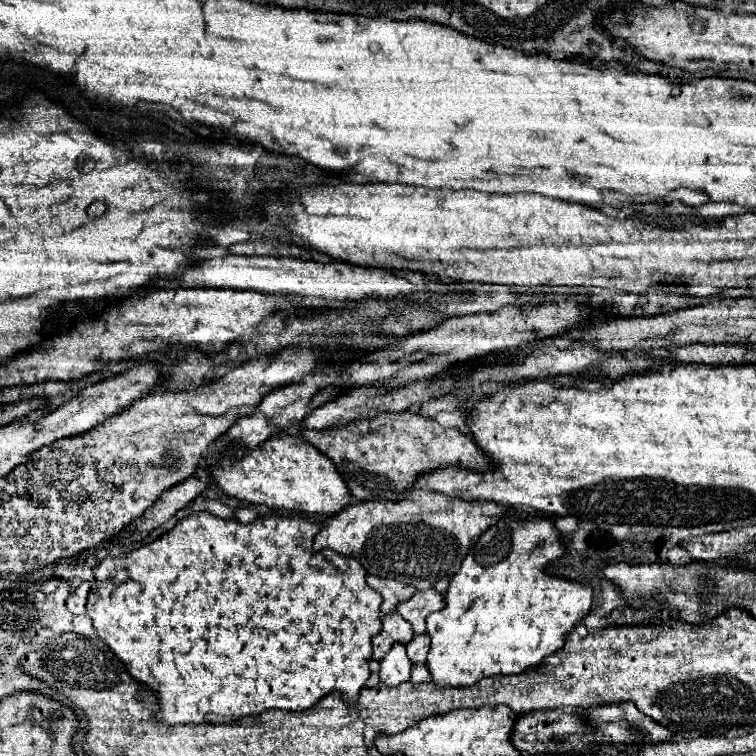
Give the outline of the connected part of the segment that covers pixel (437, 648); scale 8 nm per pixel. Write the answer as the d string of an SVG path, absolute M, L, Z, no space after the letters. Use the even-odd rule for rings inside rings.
M504 514L494 526L490 526L472 546L462 568L450 580L444 594L444 610L432 612L426 620L432 638L426 660L432 682L436 686L468 686L486 676L520 674L560 650L564 646L564 636L588 614L594 598L592 584L548 572L548 564L554 564L562 556L566 556L562 532L550 518L520 520Z

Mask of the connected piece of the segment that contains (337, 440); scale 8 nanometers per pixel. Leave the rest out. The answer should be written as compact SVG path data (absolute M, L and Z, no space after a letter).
M380 412L376 418L370 420L356 420L340 426L332 426L328 430L300 430L300 436L316 446L320 452L324 452L338 468L342 480L346 482L350 494L358 500L374 500L374 498L386 498L386 500L398 500L404 490L408 490L416 476L434 470L440 466L462 466L470 470L486 470L490 460L480 452L480 448L474 444L474 440L468 434L462 434L458 428L442 428L436 420L426 418L418 412Z

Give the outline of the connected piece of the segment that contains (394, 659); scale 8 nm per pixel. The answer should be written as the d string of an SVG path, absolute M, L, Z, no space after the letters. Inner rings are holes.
M398 642L382 658L380 682L386 686L398 686L400 682L410 680L410 670L412 670L412 662L408 662L406 646L402 642Z

